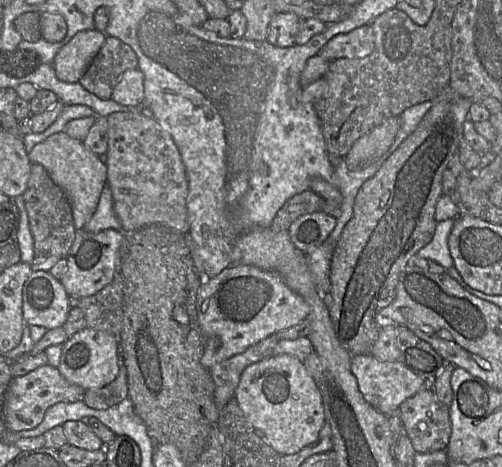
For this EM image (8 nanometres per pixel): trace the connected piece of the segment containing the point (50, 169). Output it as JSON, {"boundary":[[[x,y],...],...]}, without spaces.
{"boundary":[[[64,131],[55,133],[35,145],[28,153],[28,158],[31,163],[43,166],[53,182],[64,191],[71,205],[74,226],[76,230],[83,229],[95,213],[102,189],[107,184],[107,167],[104,159],[87,149],[82,141],[71,138]]]}

